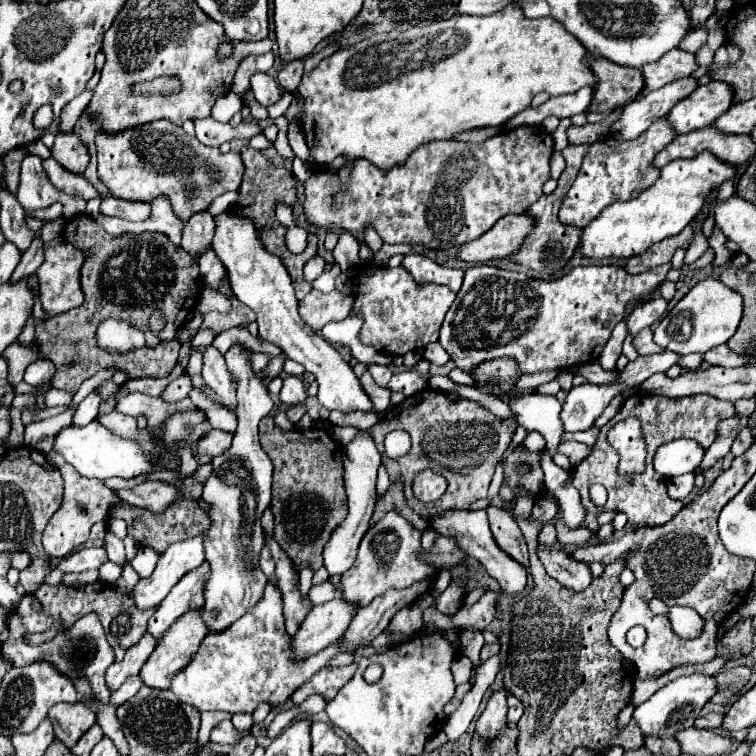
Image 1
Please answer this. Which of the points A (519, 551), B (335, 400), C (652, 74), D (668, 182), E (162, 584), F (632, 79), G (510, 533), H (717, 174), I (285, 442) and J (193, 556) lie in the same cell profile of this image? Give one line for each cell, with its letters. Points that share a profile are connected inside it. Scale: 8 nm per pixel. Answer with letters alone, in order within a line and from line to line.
A G
B
C
D H
E J
F
I

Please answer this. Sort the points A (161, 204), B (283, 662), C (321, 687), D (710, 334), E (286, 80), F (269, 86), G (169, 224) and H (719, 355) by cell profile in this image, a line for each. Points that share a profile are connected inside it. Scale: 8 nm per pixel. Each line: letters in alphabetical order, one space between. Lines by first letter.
A G
B
C
D
E
F
H

